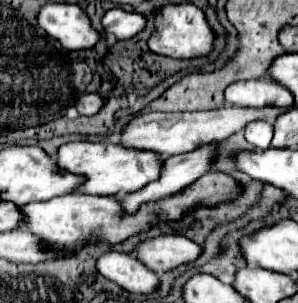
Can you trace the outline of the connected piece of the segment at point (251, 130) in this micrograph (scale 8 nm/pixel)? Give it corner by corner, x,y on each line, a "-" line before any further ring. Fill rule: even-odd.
261,120
261,122
251,122
247,128
245,128
245,140
249,144
253,144
255,148
261,148
261,150
267,150
269,144
271,144
271,138
273,138
273,124

